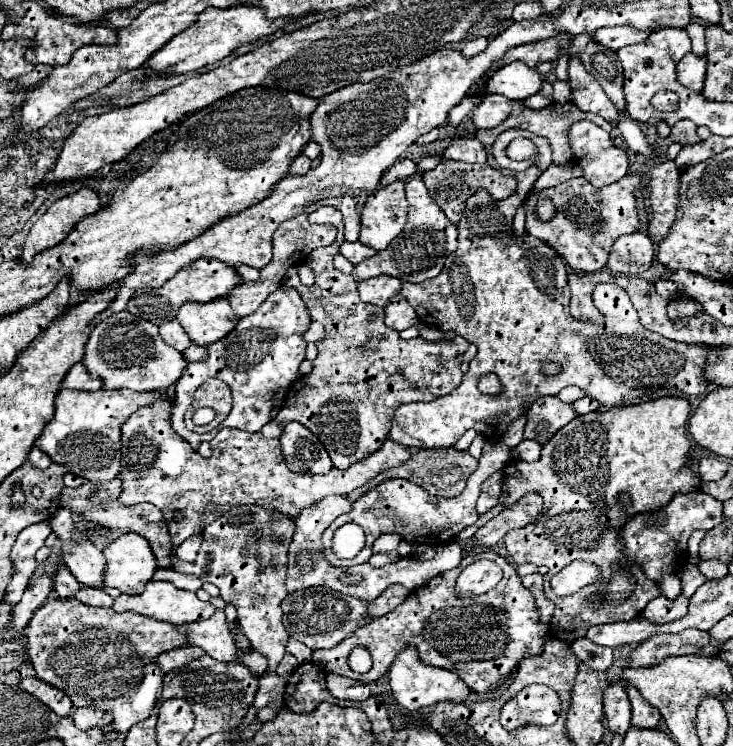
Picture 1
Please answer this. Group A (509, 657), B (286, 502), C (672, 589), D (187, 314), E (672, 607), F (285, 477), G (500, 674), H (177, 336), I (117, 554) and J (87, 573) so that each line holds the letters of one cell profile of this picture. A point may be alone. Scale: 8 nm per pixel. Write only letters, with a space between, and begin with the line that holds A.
A G
B F
C
D
E
H
I
J

